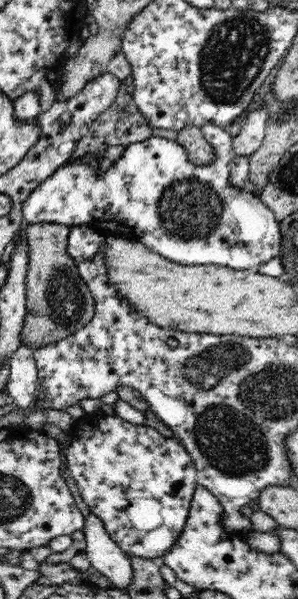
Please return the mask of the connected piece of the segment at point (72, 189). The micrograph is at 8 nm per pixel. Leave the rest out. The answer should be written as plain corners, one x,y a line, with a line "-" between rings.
216,126
216,149
220,152
220,156
216,157
216,162
200,165
194,164
188,156
188,151
184,145
180,145
178,140
172,141
166,138
152,136
143,142
136,142
128,146
124,154
112,162
106,170
99,170
99,164
103,159
103,151
92,152
88,156
80,156
76,160
69,159
63,166
54,170
54,172
43,180
28,196
28,199
23,203
23,220
25,225
36,224
36,222
56,222
73,227
78,225
88,225
104,235
118,234
130,237
145,244
151,251
162,255
168,260
174,260
182,265
220,265
234,270
249,270
256,272
257,267
272,258
278,257
280,254
280,227
272,210
269,210
261,201
258,194
246,192
242,186
234,186
230,180
230,162
232,162
238,154
234,149
234,138
228,134
224,127

